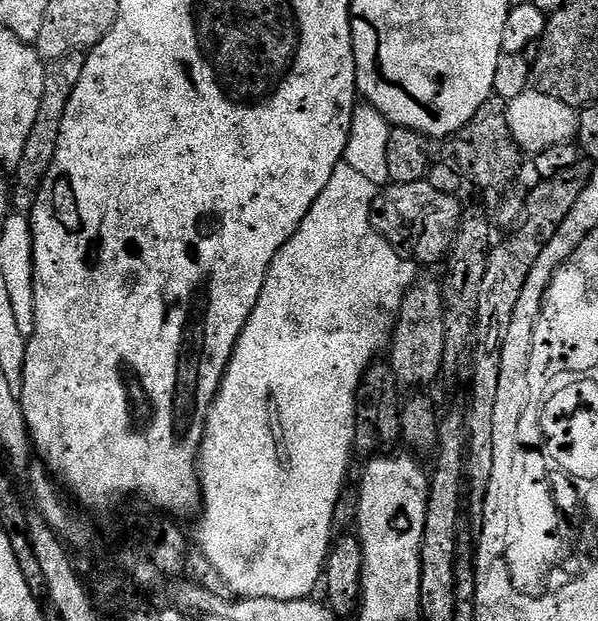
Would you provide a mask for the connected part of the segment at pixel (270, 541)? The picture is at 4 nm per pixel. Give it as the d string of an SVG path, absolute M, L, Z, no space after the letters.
M339 165L331 173L331 181L327 181L327 185L323 189L323 193L319 193L319 197L315 201L315 205L311 205L311 209L307 213L307 217L303 217L303 221L295 229L295 233L283 245L283 249L279 249L277 256L271 261L269 272L265 278L263 289L259 293L259 301L255 305L255 309L251 313L251 317L245 323L244 329L241 330L241 336L237 338L237 344L233 350L233 355L229 359L229 364L225 367L225 372L221 378L221 384L217 390L216 395L213 397L212 403L209 404L207 410L203 415L203 430L201 433L201 446L197 452L197 474L199 476L199 508L201 507L201 520L197 523L197 542L196 546L200 552L205 555L205 560L210 564L212 570L226 583L227 586L233 590L233 593L313 593L313 590L318 590L319 584L323 579L323 572L325 569L325 561L329 556L329 548L331 544L331 536L329 537L329 530L333 527L333 514L337 511L337 498L341 495L341 486L345 483L345 474L349 471L349 451L354 450L353 446L353 428L355 420L353 418L357 415L359 404L357 402L357 386L361 380L361 375L365 372L365 368L370 366L378 358L377 350L384 348L390 342L391 332L395 322L395 316L401 303L405 300L405 295L414 283L418 282L419 270L418 264L412 258L404 257L401 255L384 239L381 235L376 235L373 232L373 227L369 224L369 202L372 201L376 195L379 195L379 187L367 181L366 177L358 173L356 169L351 169L346 165Z

